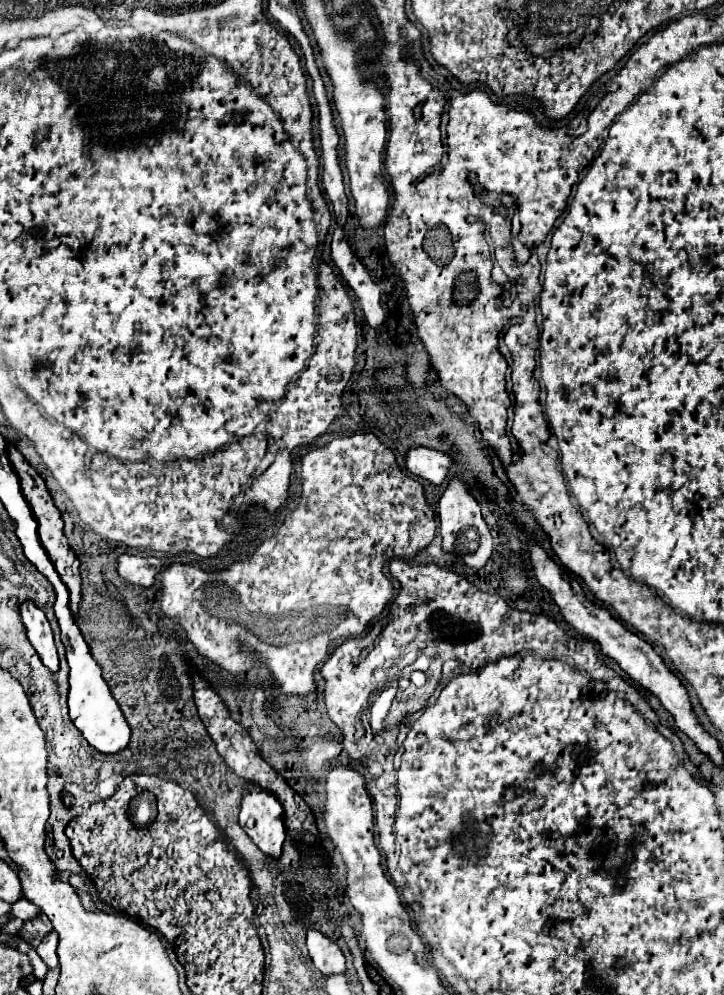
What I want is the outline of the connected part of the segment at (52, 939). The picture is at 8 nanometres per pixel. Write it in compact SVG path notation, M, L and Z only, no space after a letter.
M52 931L48 933L42 943L38 945L38 955L44 959L44 963L48 965L48 969L56 969L58 967L58 955L56 955L56 945L58 945L58 933Z

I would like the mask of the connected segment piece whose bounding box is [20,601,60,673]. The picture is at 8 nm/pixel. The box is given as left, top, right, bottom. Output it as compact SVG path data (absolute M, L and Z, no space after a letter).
M26 601L20 605L20 615L22 615L22 623L28 631L28 639L34 645L36 653L40 655L40 661L52 671L58 673L60 663L58 663L58 653L56 653L56 645L54 645L54 633L50 629L50 623L44 615L42 609L38 609L34 603Z

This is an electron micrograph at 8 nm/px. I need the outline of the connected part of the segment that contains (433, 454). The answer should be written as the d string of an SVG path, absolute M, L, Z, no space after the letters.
M424 447L410 449L406 457L408 471L416 477L430 481L432 485L442 485L448 479L452 465L454 461L450 455L434 449L424 449Z

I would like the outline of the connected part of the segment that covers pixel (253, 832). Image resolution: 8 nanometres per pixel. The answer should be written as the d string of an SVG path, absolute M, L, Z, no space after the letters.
M250 789L242 797L240 827L262 853L276 861L282 857L282 845L286 839L284 809L272 793Z

